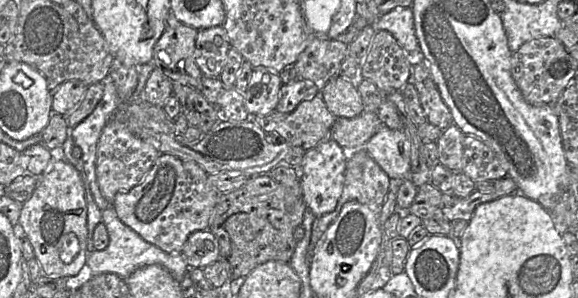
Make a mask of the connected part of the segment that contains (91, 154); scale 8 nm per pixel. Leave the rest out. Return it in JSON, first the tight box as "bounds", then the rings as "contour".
{"bounds":[71,77,120,211],"contour":[[[107,77],[104,80],[103,96],[95,109],[82,122],[71,129],[74,143],[82,150],[81,159],[84,163],[84,179],[92,196],[102,211],[109,206],[103,197],[96,177],[97,145],[103,128],[120,103],[114,83]]]}

